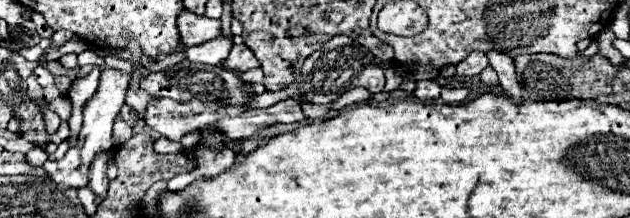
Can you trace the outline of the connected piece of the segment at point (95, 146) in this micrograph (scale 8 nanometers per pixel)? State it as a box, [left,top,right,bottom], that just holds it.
[44,50,130,189]

